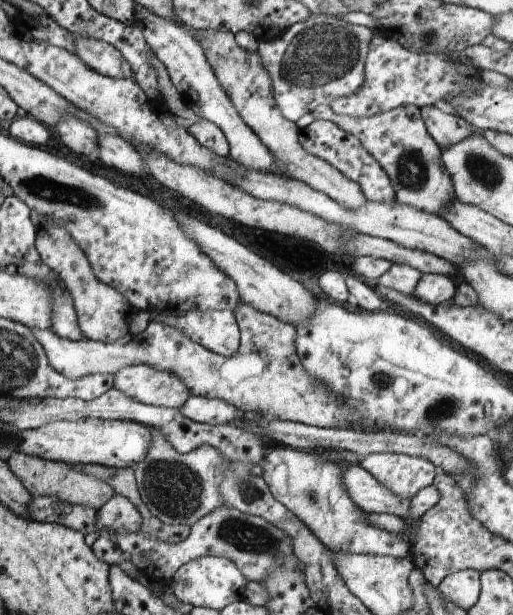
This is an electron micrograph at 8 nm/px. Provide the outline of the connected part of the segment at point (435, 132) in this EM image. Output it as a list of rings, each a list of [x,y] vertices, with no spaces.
[[[433,105],[427,107],[429,110],[427,110],[427,117],[423,120],[423,124],[427,135],[439,148],[457,144],[463,138],[471,136],[474,131],[478,132],[469,122],[465,122],[459,116],[441,112]]]

